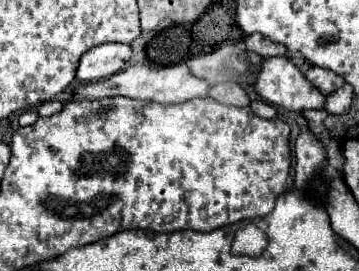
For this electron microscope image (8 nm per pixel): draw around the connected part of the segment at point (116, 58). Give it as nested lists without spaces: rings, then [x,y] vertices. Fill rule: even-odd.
[[[107,43],[89,49],[77,67],[77,79],[81,81],[99,81],[115,75],[131,59],[133,49],[129,43]]]

